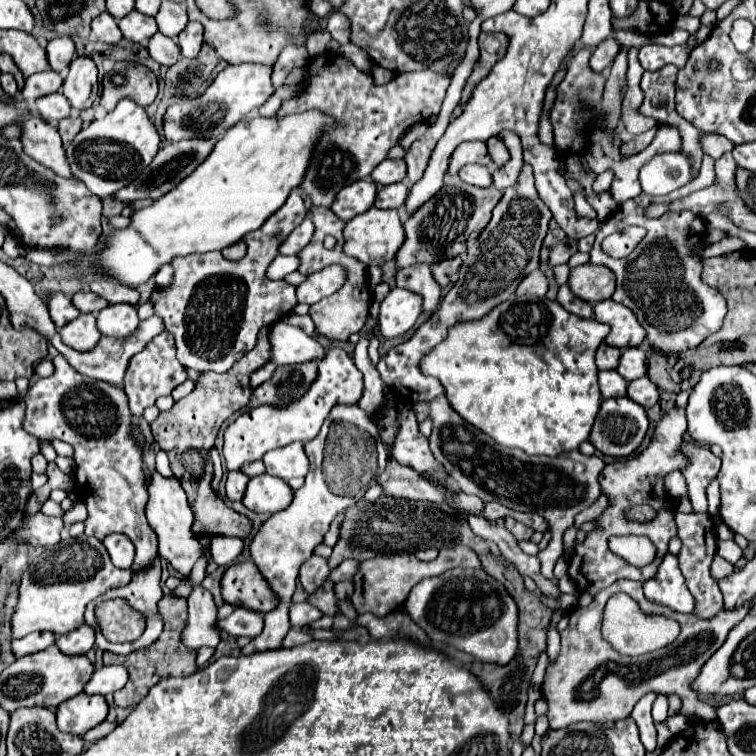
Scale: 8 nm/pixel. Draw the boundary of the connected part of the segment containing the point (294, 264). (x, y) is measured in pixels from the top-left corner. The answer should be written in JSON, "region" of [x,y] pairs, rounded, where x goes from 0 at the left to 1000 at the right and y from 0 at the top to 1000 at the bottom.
{"region":[[[366,339],[353,357],[353,368],[361,370],[374,370],[382,360],[390,360],[396,354],[396,341],[393,339]]]}

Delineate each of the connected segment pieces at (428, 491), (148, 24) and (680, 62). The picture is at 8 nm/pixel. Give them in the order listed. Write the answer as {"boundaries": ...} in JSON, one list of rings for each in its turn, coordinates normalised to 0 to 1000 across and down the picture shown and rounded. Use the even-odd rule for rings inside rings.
{"boundaries":[[[[515,611],[512,622],[501,630],[499,638],[509,646],[509,653],[522,659],[586,664],[586,648],[581,643],[554,632],[549,622],[528,616],[525,611]]],[[[181,13],[171,16],[155,32],[157,32],[157,40],[163,42],[163,48],[173,56],[194,56],[208,42],[205,24],[197,24]]],[[[856,58],[845,66],[845,82],[853,93],[872,93],[880,85],[893,85],[898,93],[911,77],[909,61],[884,62],[872,58]]]]}

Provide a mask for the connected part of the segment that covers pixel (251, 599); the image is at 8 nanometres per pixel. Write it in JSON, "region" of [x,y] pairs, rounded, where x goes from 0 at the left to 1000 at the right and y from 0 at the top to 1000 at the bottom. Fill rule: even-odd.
{"region":[[[313,743],[300,751],[292,765],[295,794],[337,810],[356,810],[366,802],[366,791],[335,743]]]}

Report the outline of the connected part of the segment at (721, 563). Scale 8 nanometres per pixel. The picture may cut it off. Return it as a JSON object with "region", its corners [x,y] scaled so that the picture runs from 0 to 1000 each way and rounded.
{"region":[[[946,735],[943,746],[940,746],[940,759],[943,759],[943,767],[951,770],[951,765],[956,765],[959,759],[967,759],[970,757],[970,749],[962,743],[962,741],[954,741],[951,735]]]}

